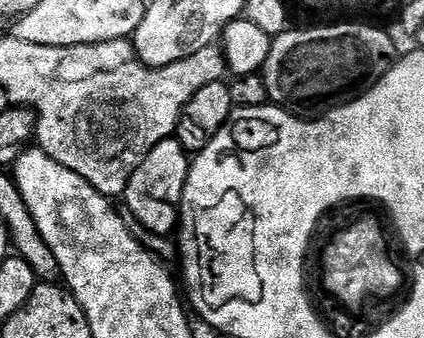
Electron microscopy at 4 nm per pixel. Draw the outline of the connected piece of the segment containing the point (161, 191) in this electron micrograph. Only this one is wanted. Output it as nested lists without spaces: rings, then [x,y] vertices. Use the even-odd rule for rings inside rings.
[[[177,139],[161,141],[148,151],[144,163],[136,167],[124,194],[124,205],[140,223],[153,233],[170,235],[179,228],[184,183],[188,179],[191,158]]]

